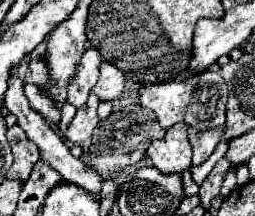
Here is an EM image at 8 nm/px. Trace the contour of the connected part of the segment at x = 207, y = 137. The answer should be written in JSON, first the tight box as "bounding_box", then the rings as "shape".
{"bounding_box":[188,128,222,166],"shape":[[[188,128],[188,138],[194,148],[192,166],[200,166],[214,152],[216,144],[220,142],[220,134],[222,134],[222,128],[214,128],[214,130],[206,130],[206,132],[198,132],[194,128]]]}

